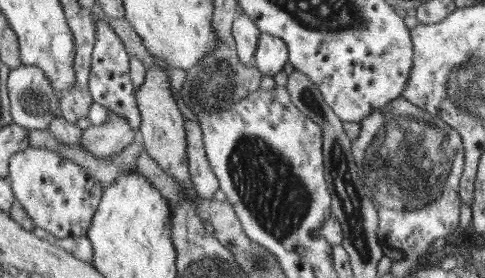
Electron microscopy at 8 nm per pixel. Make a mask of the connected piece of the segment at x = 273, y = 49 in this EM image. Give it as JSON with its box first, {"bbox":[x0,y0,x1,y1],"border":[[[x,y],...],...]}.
{"bbox":[255,32,290,77],"border":[[[261,32],[255,59],[262,75],[275,77],[290,61],[290,49],[283,39]]]}

